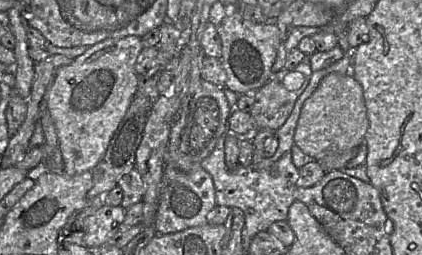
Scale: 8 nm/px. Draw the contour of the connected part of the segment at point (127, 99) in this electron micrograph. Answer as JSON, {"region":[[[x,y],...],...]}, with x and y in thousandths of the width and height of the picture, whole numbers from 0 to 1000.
{"region":[[[322,137],[256,149],[135,275],[109,357],[109,400],[133,502],[152,682],[216,671],[246,616],[327,349],[320,243],[336,188],[334,145]]]}

